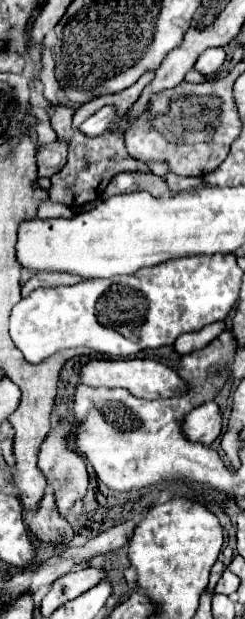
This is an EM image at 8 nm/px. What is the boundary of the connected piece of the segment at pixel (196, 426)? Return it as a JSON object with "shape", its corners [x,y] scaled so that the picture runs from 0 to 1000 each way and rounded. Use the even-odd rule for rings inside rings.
{"shape":[[[845,648],[780,661],[747,677],[739,696],[771,712],[861,719],[902,700],[902,667],[886,651]]]}

